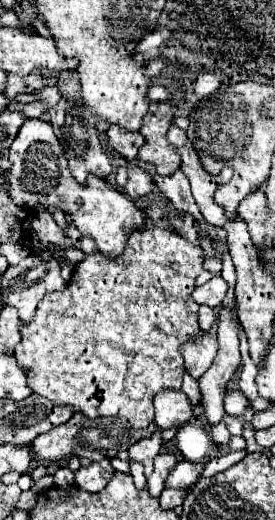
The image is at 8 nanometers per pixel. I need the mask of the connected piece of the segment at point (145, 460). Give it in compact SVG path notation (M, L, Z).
M156 429L152 437L140 439L138 443L134 443L134 445L128 449L130 459L140 461L140 463L144 465L146 477L152 473L152 469L154 469L154 467L152 467L152 461L154 461L154 457L160 453L162 445L164 445L164 441L162 441L162 429Z

